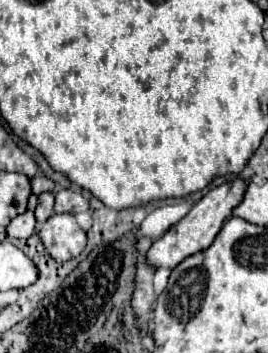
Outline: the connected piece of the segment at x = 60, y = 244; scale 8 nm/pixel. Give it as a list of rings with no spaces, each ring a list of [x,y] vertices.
[[[71,213],[49,217],[49,221],[41,227],[39,237],[47,253],[59,263],[77,257],[85,249],[85,233],[77,227]]]

